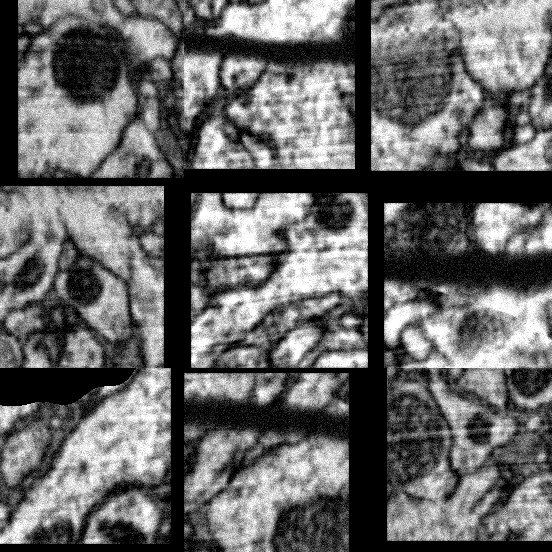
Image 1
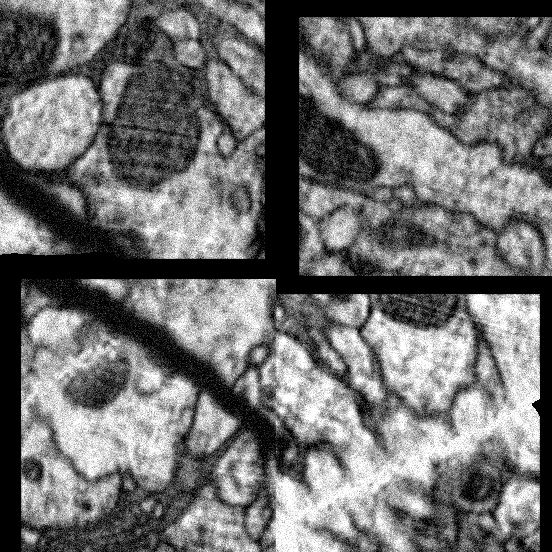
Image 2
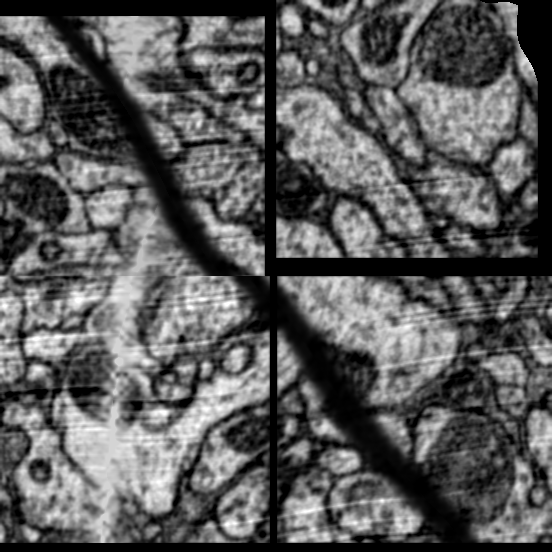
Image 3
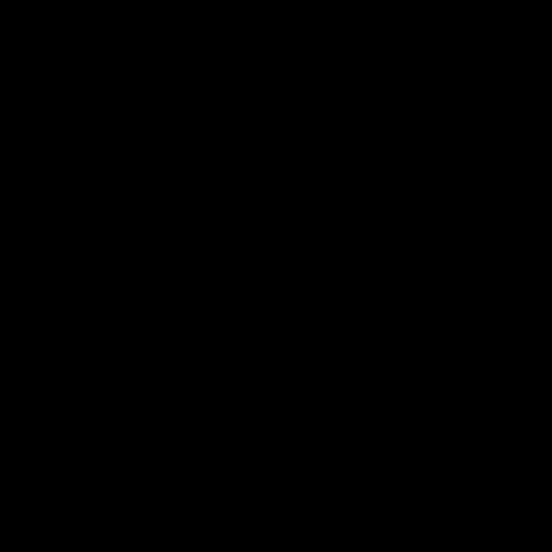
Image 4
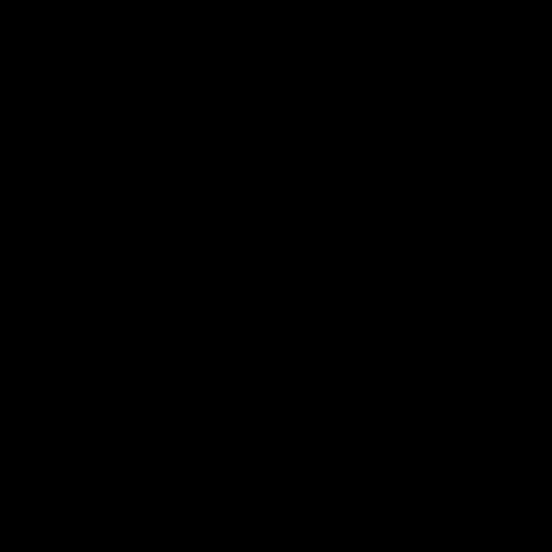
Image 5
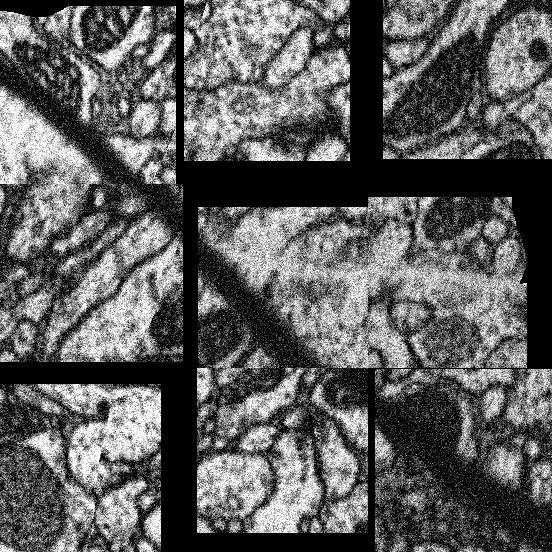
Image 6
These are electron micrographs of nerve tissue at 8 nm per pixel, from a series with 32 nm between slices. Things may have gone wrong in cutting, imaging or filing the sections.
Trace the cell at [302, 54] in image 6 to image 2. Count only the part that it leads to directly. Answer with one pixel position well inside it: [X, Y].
[443, 92]

